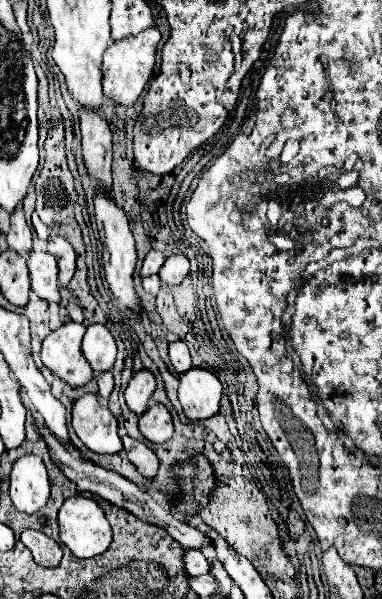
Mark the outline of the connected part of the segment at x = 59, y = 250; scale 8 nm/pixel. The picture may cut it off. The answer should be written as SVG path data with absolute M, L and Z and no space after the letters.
M49 236L47 240L47 252L57 258L59 264L59 284L67 286L67 282L75 274L75 252L73 246L63 236Z

